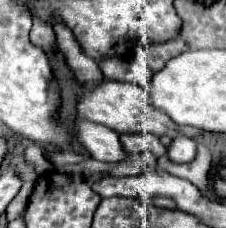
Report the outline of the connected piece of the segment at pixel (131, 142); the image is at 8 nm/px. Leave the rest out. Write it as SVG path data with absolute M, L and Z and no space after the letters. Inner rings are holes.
M122 134L120 142L122 142L122 148L126 154L150 150L150 152L158 152L158 158L166 156L166 148L152 134Z

